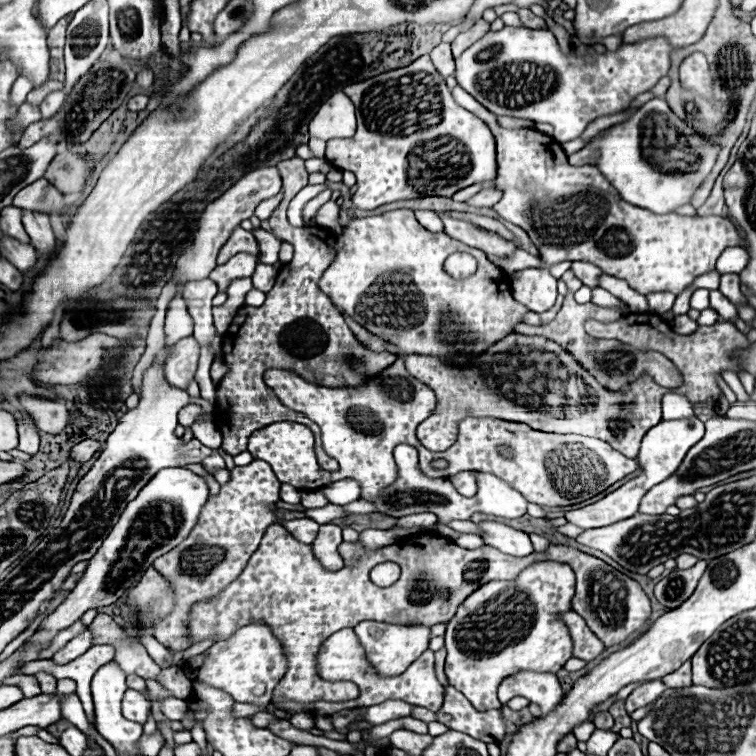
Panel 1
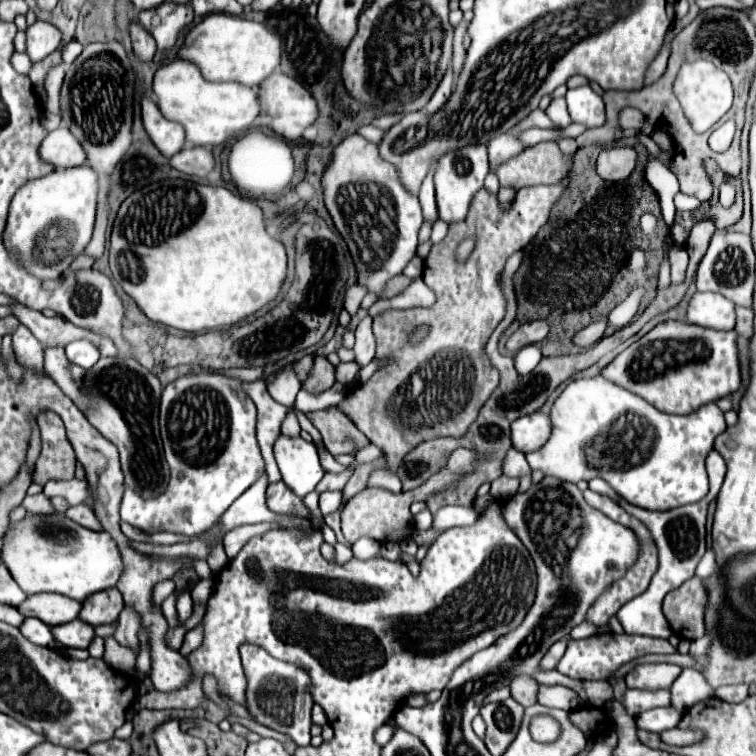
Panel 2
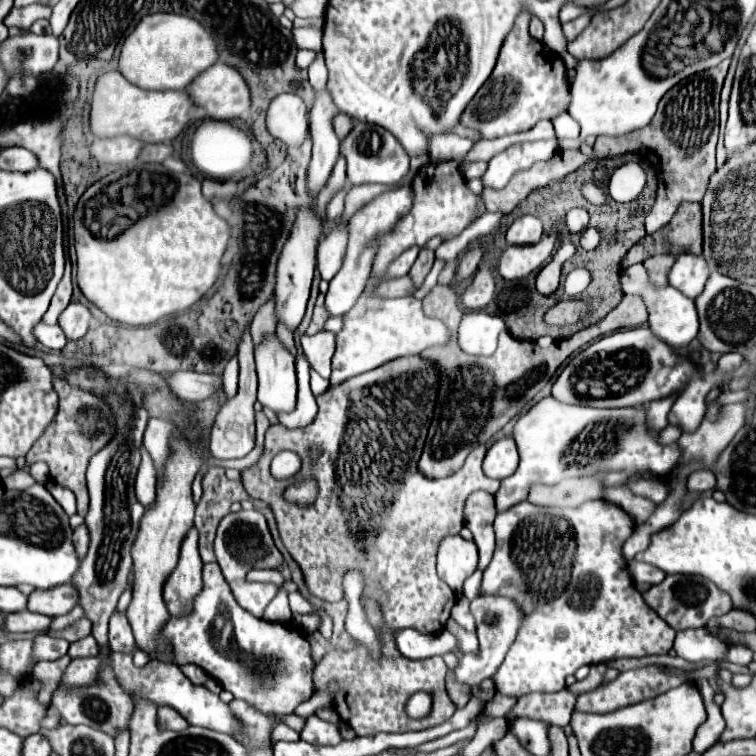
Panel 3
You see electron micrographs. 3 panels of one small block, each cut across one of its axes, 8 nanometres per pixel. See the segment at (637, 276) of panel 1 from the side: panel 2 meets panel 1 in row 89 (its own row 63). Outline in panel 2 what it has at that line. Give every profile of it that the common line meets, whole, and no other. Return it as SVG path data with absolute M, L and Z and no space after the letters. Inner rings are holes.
M462 20L454 32L454 74L458 74L458 70L462 68L462 62L464 62L464 56L466 56L466 50L462 46L462 36L466 32L466 22Z

